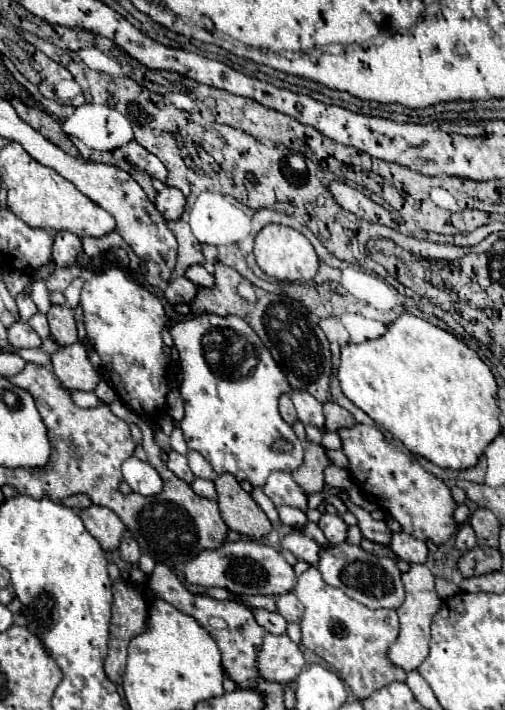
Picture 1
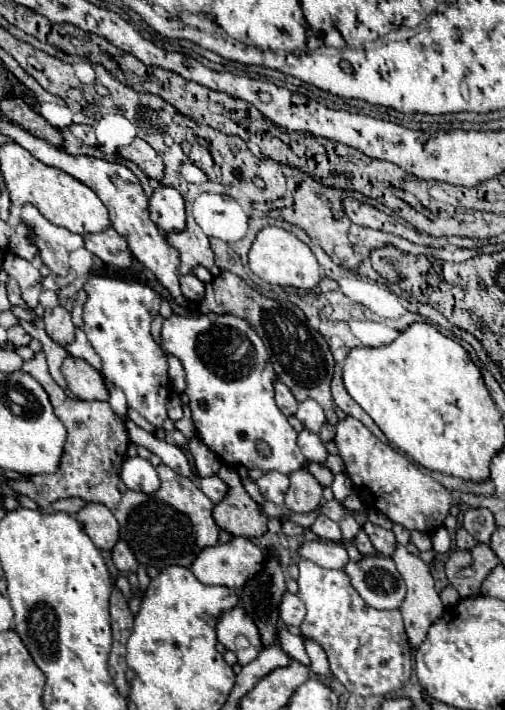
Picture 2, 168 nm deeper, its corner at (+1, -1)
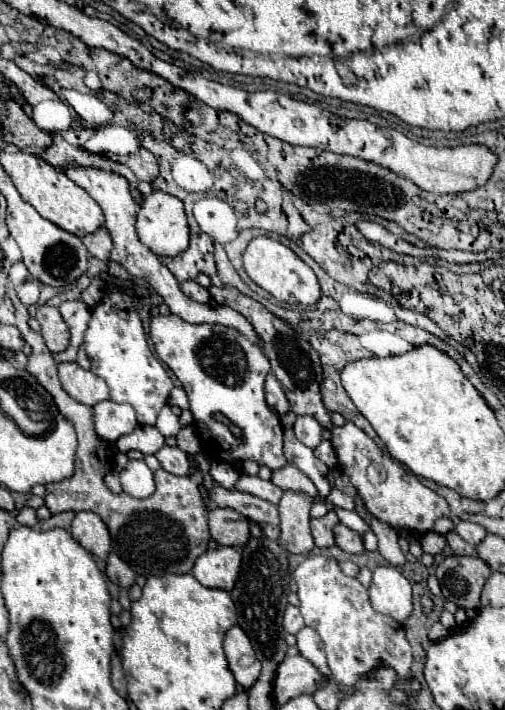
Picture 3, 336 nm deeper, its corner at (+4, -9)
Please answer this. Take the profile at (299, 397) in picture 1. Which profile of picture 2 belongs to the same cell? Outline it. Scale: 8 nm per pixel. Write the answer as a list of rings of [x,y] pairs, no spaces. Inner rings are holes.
[[[303,400],[303,402],[299,402],[299,408],[297,408],[295,416],[311,432],[319,432],[319,428],[325,422],[323,410],[321,410],[321,406],[315,400]]]

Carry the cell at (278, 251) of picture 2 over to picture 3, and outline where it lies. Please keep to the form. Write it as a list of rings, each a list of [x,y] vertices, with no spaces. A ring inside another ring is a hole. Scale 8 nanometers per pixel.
[[[256,236],[244,250],[244,270],[246,274],[278,302],[314,306],[320,300],[320,286],[316,274],[308,264],[304,264],[288,246],[280,244],[270,236]]]

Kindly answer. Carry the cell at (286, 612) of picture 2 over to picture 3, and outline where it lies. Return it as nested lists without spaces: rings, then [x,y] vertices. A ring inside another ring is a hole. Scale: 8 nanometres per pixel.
[[[288,604],[286,614],[284,614],[284,630],[286,630],[288,634],[296,634],[296,632],[302,630],[302,628],[304,628],[304,620],[302,620],[300,610],[298,610],[296,606]]]

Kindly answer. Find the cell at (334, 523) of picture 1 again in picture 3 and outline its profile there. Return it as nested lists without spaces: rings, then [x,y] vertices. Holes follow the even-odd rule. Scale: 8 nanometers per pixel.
[[[328,510],[326,516],[322,518],[312,518],[310,528],[312,528],[312,538],[318,548],[328,548],[334,546],[334,526],[338,524],[338,516],[334,510]]]

